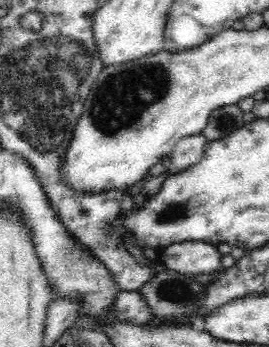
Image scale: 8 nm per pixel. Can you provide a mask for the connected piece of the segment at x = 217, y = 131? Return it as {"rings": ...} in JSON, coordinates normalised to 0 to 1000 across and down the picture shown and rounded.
{"rings":[[[885,300],[803,308],[777,331],[773,354],[751,375],[751,389],[770,409],[833,401],[914,354],[900,340],[903,331],[907,320],[892,314]]]}

